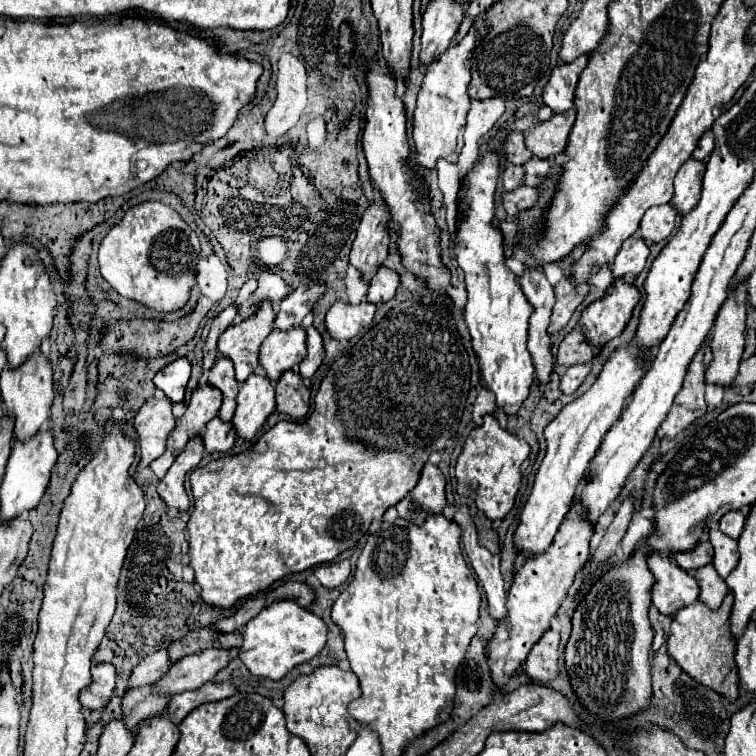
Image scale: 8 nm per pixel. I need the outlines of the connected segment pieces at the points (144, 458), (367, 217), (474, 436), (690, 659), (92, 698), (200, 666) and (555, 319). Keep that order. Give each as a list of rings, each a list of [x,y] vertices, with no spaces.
[[[151,397],[137,413],[135,417],[135,429],[139,435],[139,447],[141,447],[141,461],[139,471],[145,469],[153,459],[165,453],[167,449],[167,437],[175,427],[175,417],[171,413],[173,403],[165,397],[157,399]]]
[[[381,203],[369,205],[365,211],[361,225],[357,229],[357,237],[349,255],[351,265],[361,273],[363,281],[369,283],[377,269],[383,265],[389,247],[389,211]]]
[[[485,415],[483,425],[475,427],[469,433],[465,447],[457,459],[457,493],[473,499],[477,503],[477,509],[481,509],[491,521],[503,519],[515,503],[515,495],[521,485],[521,463],[527,459],[527,455],[527,441],[521,441],[507,429],[501,429],[499,421],[493,415]]]
[[[731,591],[725,595],[717,611],[709,609],[703,601],[691,603],[689,607],[677,611],[669,629],[667,649],[669,649],[669,655],[677,661],[677,665],[683,667],[691,677],[695,677],[699,683],[715,689],[717,693],[733,701],[737,699],[737,691],[739,691],[739,675],[737,675],[737,665],[735,665],[737,641],[731,633],[731,623],[729,623],[731,611],[733,611]]]
[[[99,663],[93,667],[93,681],[79,693],[79,701],[85,709],[105,709],[115,687],[115,667],[111,663]]]
[[[205,649],[201,653],[187,655],[177,665],[173,665],[157,683],[155,689],[161,693],[183,693],[199,689],[201,685],[213,681],[213,677],[233,659],[231,649]]]
[[[569,277],[561,279],[561,281],[555,285],[555,299],[557,299],[557,303],[555,303],[555,307],[553,307],[551,323],[549,323],[549,327],[547,327],[549,335],[561,331],[561,329],[569,323],[569,319],[571,319],[571,315],[575,313],[575,309],[579,307],[579,303],[583,301],[583,297],[577,293],[577,289],[573,287],[573,283],[571,283]]]

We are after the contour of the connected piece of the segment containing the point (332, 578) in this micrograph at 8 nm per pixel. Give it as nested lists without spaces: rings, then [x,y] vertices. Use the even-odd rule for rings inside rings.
[[[333,561],[333,563],[321,565],[315,569],[315,577],[319,579],[319,583],[329,587],[329,589],[341,587],[349,575],[351,575],[351,563],[349,561]]]

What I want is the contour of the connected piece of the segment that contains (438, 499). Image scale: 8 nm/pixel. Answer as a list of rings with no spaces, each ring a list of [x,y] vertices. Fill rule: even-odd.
[[[433,463],[423,467],[419,483],[409,491],[411,499],[401,499],[397,503],[399,517],[413,521],[415,525],[423,525],[423,521],[433,515],[441,513],[447,505],[445,499],[445,477],[441,469]]]

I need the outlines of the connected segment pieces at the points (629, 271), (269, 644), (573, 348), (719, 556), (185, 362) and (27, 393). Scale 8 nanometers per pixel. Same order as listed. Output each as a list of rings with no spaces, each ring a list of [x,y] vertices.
[[[631,235],[623,247],[617,253],[617,259],[613,261],[611,269],[615,277],[633,277],[639,275],[645,267],[645,261],[649,257],[649,247],[639,235]]]
[[[277,601],[261,615],[253,617],[245,627],[243,627],[243,645],[239,649],[239,659],[247,665],[247,669],[257,675],[257,677],[267,677],[267,679],[283,679],[293,667],[311,661],[327,643],[327,625],[319,615],[313,611],[301,607],[299,603],[293,601]]]
[[[573,329],[565,335],[565,339],[559,345],[557,363],[561,367],[571,367],[575,363],[589,363],[593,359],[593,347],[585,339],[581,329]]]
[[[717,525],[711,527],[709,531],[709,539],[711,539],[711,545],[715,549],[715,557],[713,557],[713,567],[717,569],[717,573],[725,579],[737,565],[739,561],[739,551],[737,551],[737,541],[735,539],[729,539],[729,535],[725,537]]]
[[[179,357],[167,367],[163,367],[153,383],[171,399],[171,401],[183,401],[185,395],[185,385],[191,375],[191,361],[187,357]]]
[[[41,353],[31,355],[19,369],[5,367],[1,373],[1,395],[5,405],[5,415],[13,419],[15,423],[15,439],[27,441],[43,427],[43,423],[49,421],[49,409],[55,397],[53,391],[53,371],[49,365],[49,359]]]

